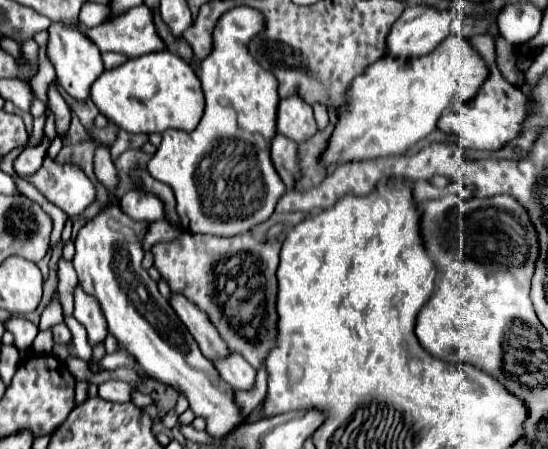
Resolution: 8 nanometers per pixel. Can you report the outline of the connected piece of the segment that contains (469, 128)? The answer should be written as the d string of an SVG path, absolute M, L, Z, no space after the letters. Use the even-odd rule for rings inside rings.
M475 35L471 39L473 47L481 53L489 67L489 79L483 83L479 93L467 101L467 103L455 103L449 111L455 113L459 119L459 145L477 149L477 151L497 151L505 147L511 139L521 135L521 127L529 115L529 99L523 95L523 91L515 85L511 85L499 71L495 63L495 39L491 35Z

